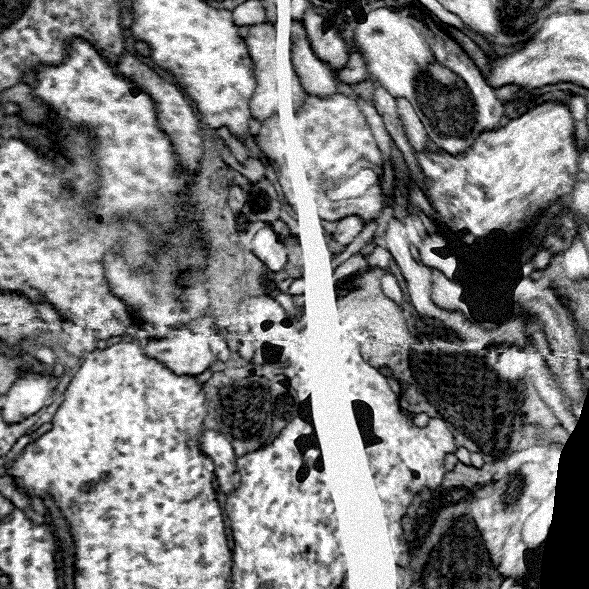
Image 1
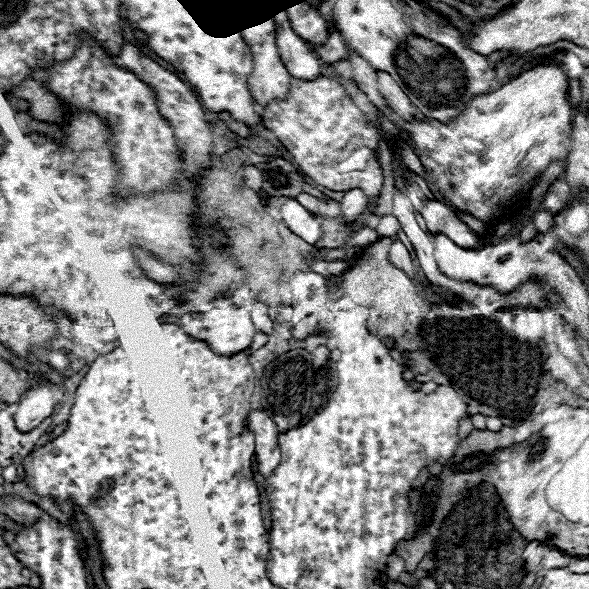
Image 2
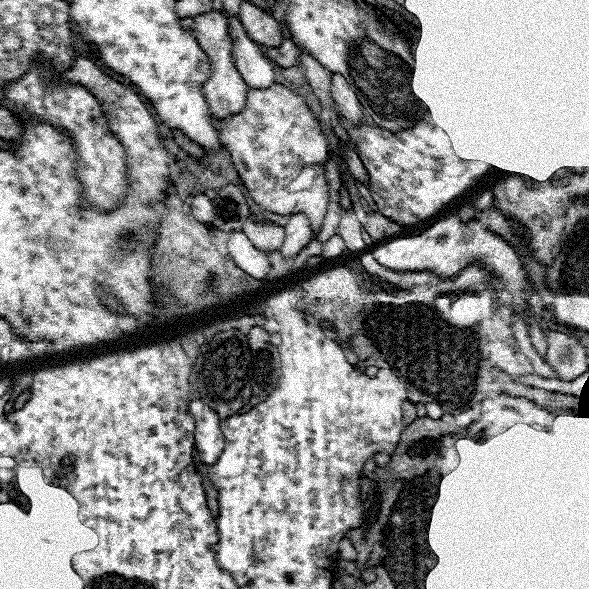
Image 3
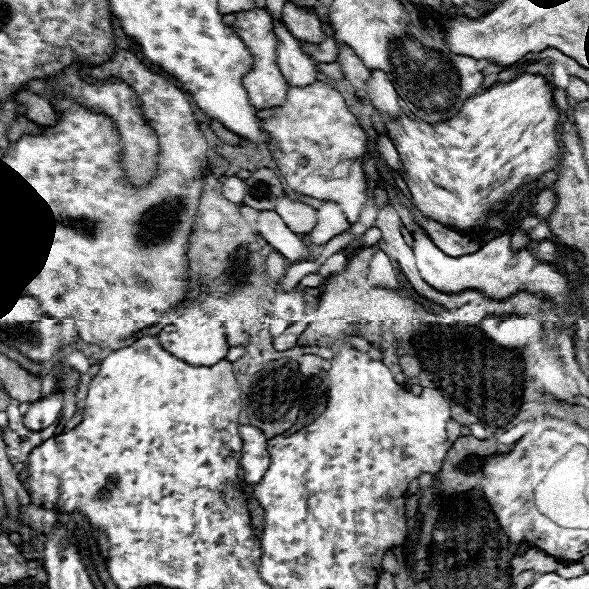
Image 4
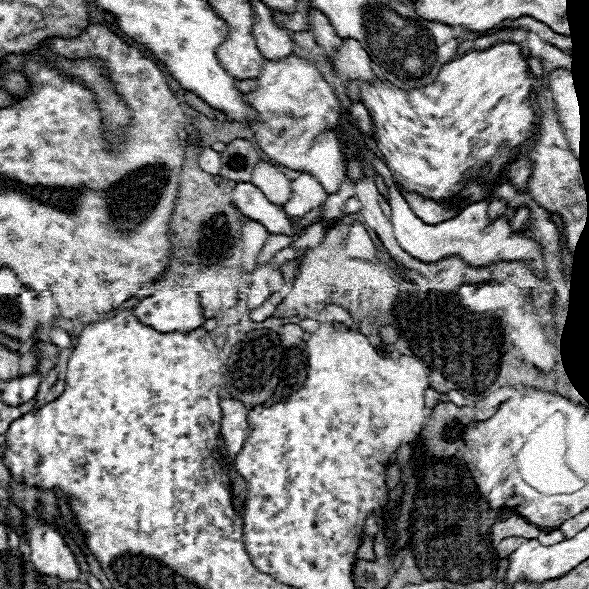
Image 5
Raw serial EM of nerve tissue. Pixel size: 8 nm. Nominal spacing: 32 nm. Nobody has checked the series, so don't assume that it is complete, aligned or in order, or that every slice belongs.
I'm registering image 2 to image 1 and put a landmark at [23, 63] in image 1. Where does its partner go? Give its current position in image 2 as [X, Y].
[30, 57]

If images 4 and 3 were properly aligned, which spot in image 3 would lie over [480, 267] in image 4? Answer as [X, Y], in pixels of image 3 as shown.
[431, 245]

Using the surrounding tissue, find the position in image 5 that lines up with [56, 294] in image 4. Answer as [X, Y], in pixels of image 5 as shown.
[34, 267]

